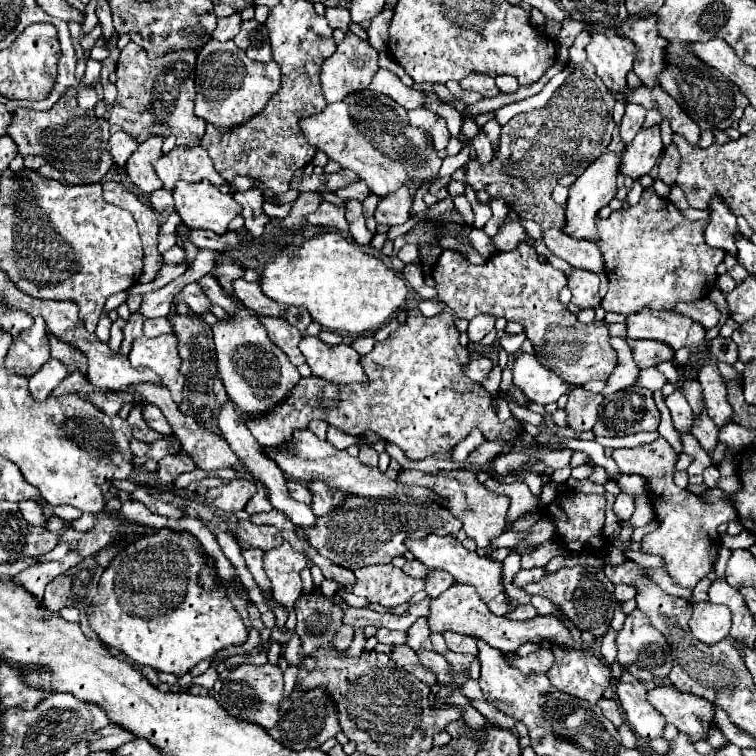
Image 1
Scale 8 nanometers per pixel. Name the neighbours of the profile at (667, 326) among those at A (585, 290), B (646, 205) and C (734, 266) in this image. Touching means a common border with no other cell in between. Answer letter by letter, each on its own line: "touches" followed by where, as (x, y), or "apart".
A: apart
B: touches (649, 308)
C: apart

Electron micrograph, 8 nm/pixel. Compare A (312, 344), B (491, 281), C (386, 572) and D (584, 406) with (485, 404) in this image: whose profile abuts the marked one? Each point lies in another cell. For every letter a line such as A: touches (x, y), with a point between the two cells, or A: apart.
A: touches (345, 383)
B: touches (450, 312)
C: apart
D: apart

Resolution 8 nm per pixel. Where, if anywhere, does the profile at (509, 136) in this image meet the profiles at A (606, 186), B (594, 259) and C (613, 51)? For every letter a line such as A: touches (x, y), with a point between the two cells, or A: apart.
A: touches (591, 163)
B: touches (553, 227)
C: touches (600, 78)

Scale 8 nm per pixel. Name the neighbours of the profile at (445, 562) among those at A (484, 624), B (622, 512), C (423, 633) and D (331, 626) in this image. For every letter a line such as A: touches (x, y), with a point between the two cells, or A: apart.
A: touches (481, 599)
B: apart
C: apart
D: apart

